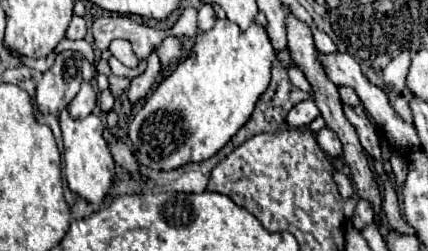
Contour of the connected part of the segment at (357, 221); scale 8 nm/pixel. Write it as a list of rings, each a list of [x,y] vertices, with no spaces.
[[[359,200],[359,204],[357,204],[357,210],[355,210],[353,218],[351,218],[353,226],[355,226],[357,230],[361,230],[363,226],[371,224],[373,220],[375,220],[375,212],[373,212],[373,206],[371,206],[371,202],[369,202],[369,200]]]

